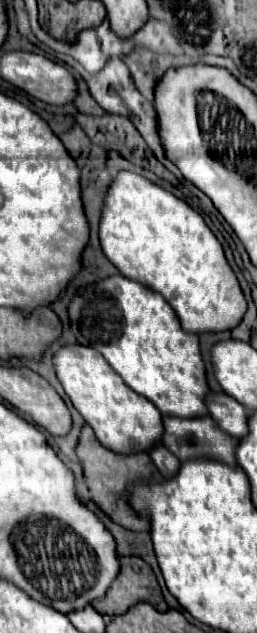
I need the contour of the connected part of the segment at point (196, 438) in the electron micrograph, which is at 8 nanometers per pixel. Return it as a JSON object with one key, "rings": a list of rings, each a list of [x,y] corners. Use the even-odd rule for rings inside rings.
{"rings":[[[164,415],[164,435],[162,445],[166,445],[180,461],[186,457],[218,457],[228,465],[236,465],[234,449],[238,439],[222,433],[218,425],[206,417],[172,417]]]}

